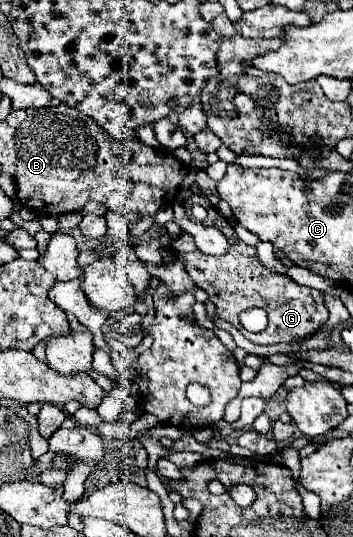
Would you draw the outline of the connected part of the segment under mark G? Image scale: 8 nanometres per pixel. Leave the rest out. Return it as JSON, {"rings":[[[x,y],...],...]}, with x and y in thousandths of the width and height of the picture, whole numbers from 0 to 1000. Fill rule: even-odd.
{"rings":[[[513,436],[501,447],[490,447],[490,454],[479,458],[479,469],[518,484],[535,514],[592,547],[592,559],[615,570],[620,592],[671,607],[671,615],[722,641],[790,641],[790,637],[853,641],[858,633],[887,626],[909,611],[909,603],[926,600],[932,581],[915,566],[915,547],[904,540],[847,533],[819,514],[796,514],[796,510],[756,503],[722,477],[705,480],[700,495],[660,495],[654,488],[666,484],[649,480],[649,473],[666,473],[666,458],[654,458],[654,469],[620,480],[586,477],[552,458],[547,439]],[[592,521],[609,521],[615,529],[598,533]],[[717,570],[734,570],[756,577],[762,585],[762,607],[739,622],[700,618],[677,600],[677,581],[694,574],[717,574]]]}

